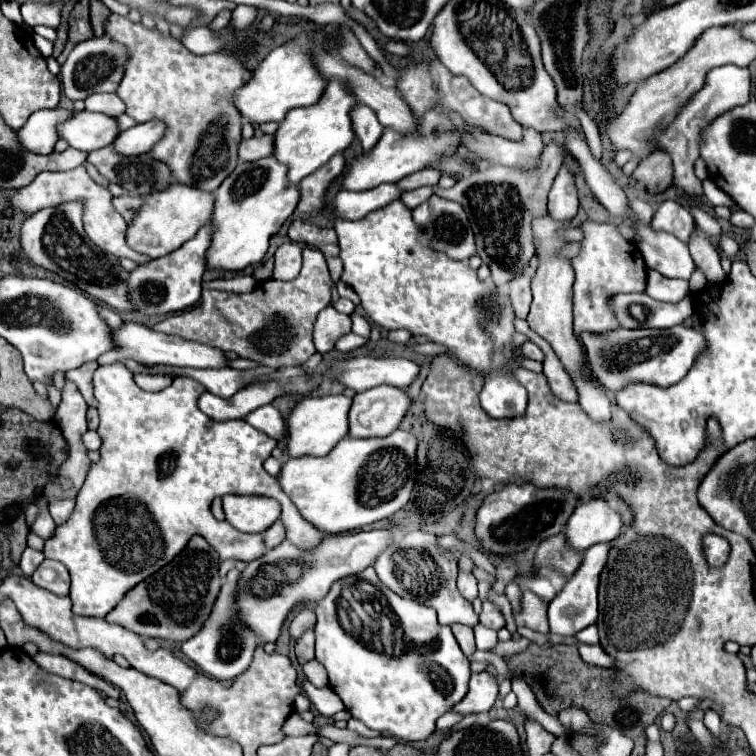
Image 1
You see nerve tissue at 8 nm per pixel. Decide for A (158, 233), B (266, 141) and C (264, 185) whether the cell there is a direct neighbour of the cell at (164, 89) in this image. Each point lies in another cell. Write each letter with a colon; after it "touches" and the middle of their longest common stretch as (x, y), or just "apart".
A: touches (193, 186)
B: touches (237, 150)
C: touches (225, 178)

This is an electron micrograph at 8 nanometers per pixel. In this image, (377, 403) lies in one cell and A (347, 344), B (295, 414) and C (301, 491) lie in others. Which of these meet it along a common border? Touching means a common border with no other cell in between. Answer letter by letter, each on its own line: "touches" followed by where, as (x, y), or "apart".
A: apart
B: touches (347, 417)
C: touches (373, 436)

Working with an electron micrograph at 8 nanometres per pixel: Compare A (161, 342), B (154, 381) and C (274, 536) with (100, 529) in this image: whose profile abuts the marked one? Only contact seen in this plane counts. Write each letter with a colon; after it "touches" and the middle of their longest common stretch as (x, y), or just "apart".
A: touches (109, 364)
B: touches (146, 390)
C: touches (284, 528)

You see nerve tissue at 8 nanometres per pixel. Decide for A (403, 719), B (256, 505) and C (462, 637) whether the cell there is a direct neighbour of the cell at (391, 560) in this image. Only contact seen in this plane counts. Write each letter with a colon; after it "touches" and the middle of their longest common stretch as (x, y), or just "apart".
A: touches (408, 598)
B: apart
C: touches (461, 623)

